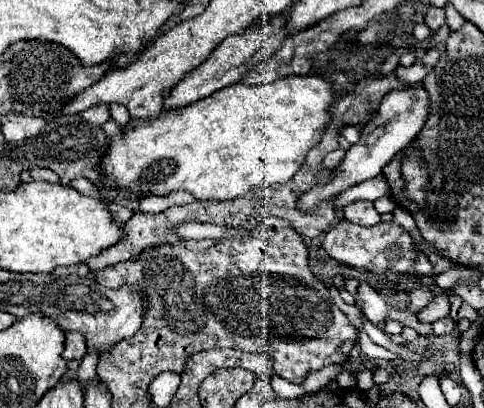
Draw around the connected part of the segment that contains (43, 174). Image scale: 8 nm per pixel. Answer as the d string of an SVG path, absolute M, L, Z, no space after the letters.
M30 169L23 171L21 175L21 183L25 184L29 181L46 181L46 183L58 183L56 173L52 173L52 169Z

